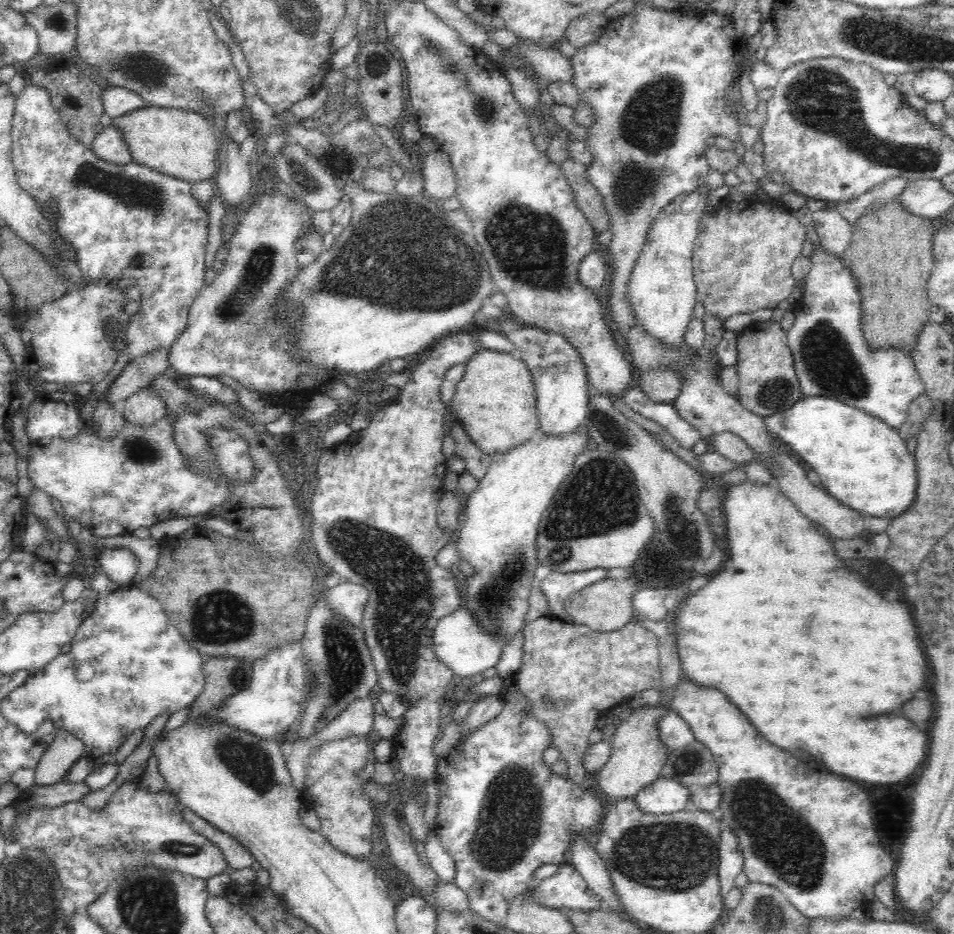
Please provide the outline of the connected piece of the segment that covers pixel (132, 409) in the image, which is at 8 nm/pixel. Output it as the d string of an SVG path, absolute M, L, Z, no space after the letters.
M142 387L130 393L121 406L125 419L140 425L149 425L168 411L166 399L152 387Z

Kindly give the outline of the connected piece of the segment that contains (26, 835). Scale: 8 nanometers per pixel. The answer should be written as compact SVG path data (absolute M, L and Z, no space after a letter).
M137 780L126 782L116 790L110 800L100 810L90 810L86 804L80 802L68 802L56 808L36 808L28 816L22 816L15 830L21 832L17 841L21 847L38 847L46 851L58 867L58 875L64 885L64 894L75 904L76 912L80 915L87 914L87 904L90 904L105 888L112 874L120 872L126 867L135 867L146 863L154 863L162 869L180 869L186 875L202 877L208 880L216 874L229 875L230 863L222 849L209 838L194 832L179 814L182 804L170 793L160 792L152 794L135 787Z

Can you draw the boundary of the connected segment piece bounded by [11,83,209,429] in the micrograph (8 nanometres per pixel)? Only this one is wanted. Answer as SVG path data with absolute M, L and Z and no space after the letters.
M27 83L18 94L11 133L11 161L18 184L39 204L45 203L50 197L56 199L60 209L57 228L61 236L74 244L79 252L76 263L82 278L134 278L141 291L140 311L130 318L132 321L128 324L126 348L119 352L119 358L110 372L96 383L94 390L81 403L81 429L94 425L96 406L106 398L106 391L126 365L156 348L171 348L178 335L187 327L190 308L206 282L204 261L209 232L208 208L194 200L191 183L186 180L156 172L134 161L118 164L96 155L94 149L89 149L64 126L58 109L52 104L50 91L42 83Z

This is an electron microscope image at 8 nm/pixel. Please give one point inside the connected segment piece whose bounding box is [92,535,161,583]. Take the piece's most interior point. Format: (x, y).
(147, 550)

